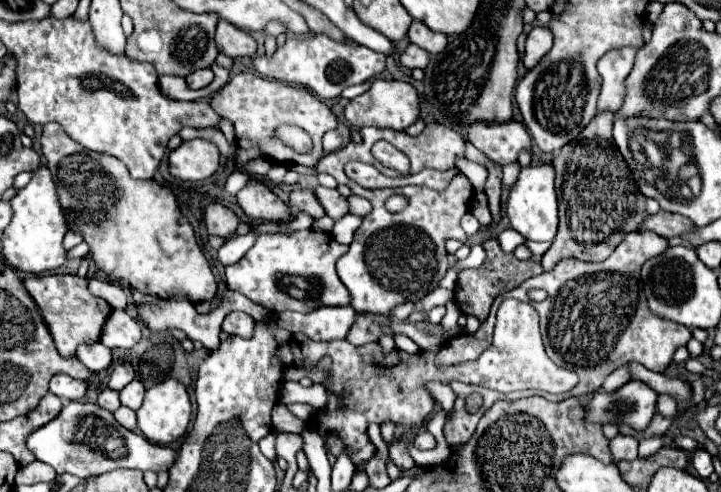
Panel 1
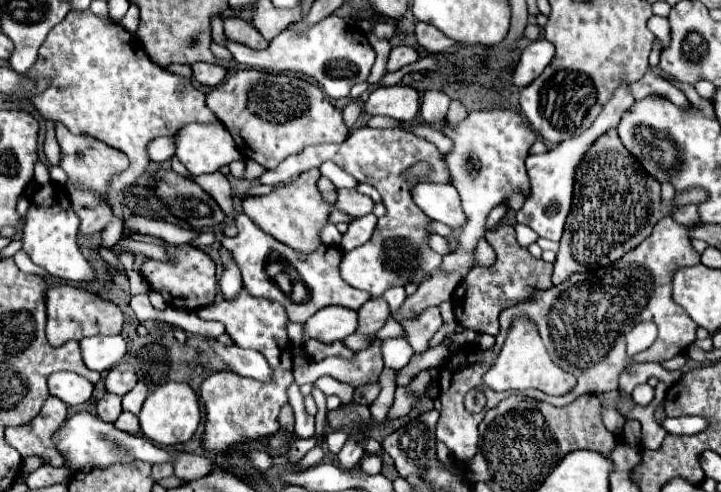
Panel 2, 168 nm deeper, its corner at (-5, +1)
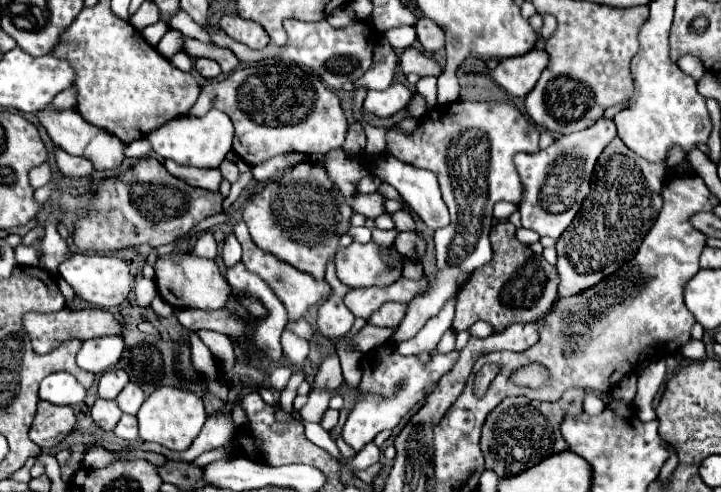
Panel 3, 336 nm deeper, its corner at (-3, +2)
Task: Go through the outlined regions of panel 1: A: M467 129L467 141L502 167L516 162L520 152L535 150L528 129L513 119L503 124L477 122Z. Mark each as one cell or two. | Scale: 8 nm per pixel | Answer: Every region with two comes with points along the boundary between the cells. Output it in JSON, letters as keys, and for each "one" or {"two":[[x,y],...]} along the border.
{"A":"one"}

